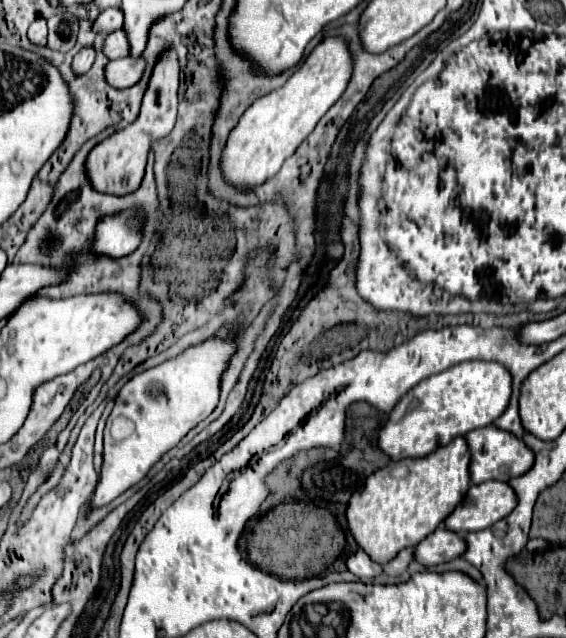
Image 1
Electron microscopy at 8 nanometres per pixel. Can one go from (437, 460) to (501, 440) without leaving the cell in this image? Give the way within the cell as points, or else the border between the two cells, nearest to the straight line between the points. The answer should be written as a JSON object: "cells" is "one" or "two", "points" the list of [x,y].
{"cells":"two","points":[[464,436],[466,443],[469,445],[469,472],[471,484]]}

